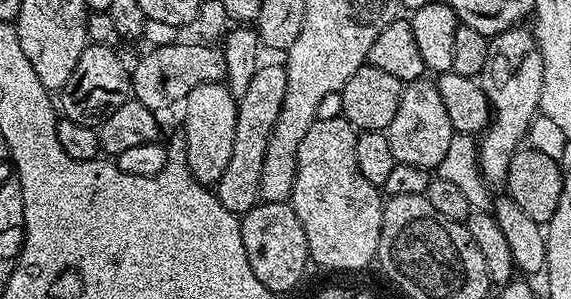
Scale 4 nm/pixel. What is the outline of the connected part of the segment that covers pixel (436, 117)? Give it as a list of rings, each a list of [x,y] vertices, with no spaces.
[[[423,77],[403,86],[396,117],[392,117],[385,132],[388,145],[392,145],[395,163],[436,169],[440,161],[444,161],[444,152],[448,150],[448,144],[456,132],[452,121],[448,121],[444,101],[440,101],[437,82],[430,80],[429,83],[428,80],[429,78]]]

